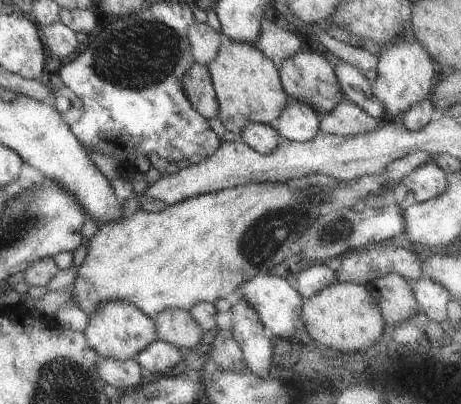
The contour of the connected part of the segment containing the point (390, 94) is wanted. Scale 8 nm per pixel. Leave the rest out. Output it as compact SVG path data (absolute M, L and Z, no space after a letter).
M401 37L391 41L390 47L379 51L375 65L376 75L371 86L372 95L382 104L383 120L399 119L404 129L417 132L433 119L433 103L428 99L435 82L432 59L416 41L401 42Z

